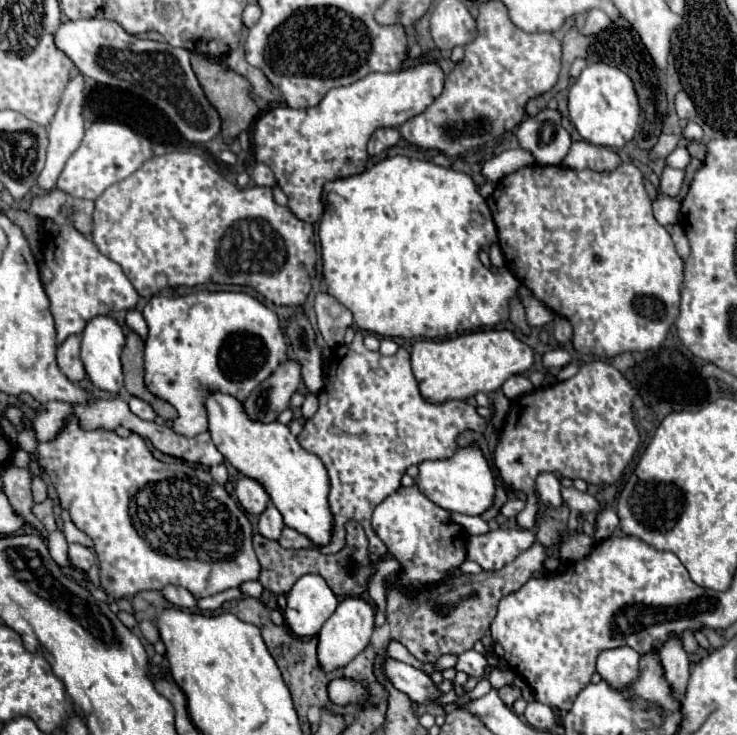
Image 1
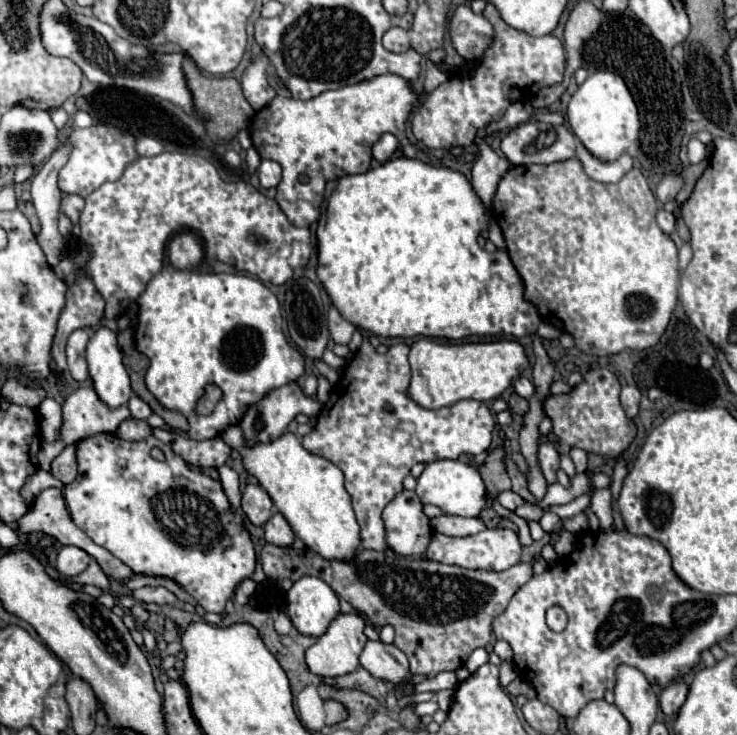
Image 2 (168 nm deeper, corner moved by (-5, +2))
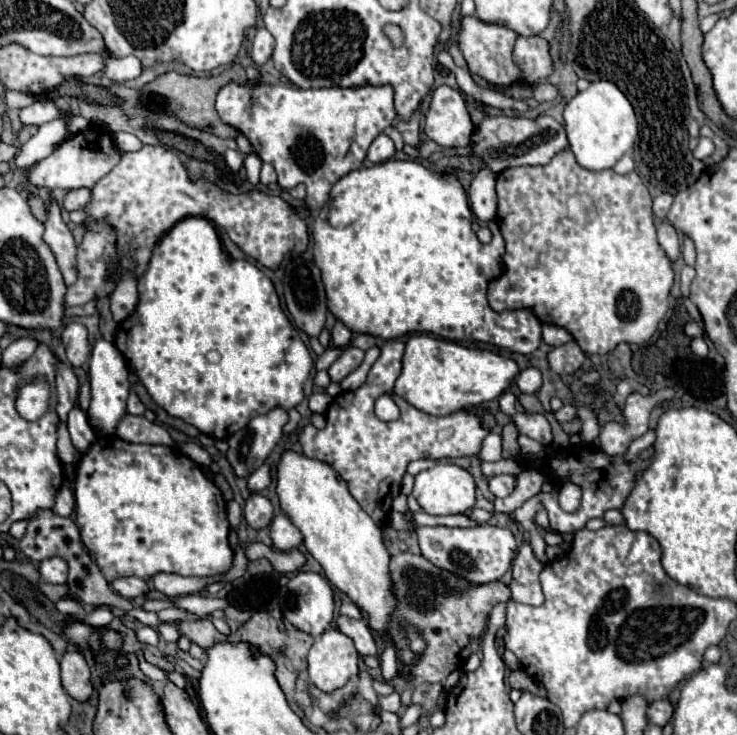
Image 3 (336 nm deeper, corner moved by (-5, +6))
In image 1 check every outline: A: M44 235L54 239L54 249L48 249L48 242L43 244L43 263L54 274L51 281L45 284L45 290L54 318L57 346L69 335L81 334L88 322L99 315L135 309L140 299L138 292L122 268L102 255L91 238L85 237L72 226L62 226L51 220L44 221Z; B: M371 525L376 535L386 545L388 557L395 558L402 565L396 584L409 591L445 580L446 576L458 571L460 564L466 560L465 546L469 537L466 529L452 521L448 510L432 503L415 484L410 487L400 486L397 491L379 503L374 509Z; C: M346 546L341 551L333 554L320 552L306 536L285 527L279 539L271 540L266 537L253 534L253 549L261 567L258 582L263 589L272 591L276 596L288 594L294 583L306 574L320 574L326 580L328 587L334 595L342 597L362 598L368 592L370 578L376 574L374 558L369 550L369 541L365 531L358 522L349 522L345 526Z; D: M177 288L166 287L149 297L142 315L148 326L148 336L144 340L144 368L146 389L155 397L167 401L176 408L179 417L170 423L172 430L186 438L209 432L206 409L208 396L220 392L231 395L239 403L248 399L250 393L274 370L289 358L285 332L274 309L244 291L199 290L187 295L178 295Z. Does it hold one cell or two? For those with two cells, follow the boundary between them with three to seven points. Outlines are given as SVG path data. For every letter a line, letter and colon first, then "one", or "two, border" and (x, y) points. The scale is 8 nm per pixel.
A: one
B: one
C: two, border (277, 540), (281, 546), (288, 548), (317, 547)
D: one

